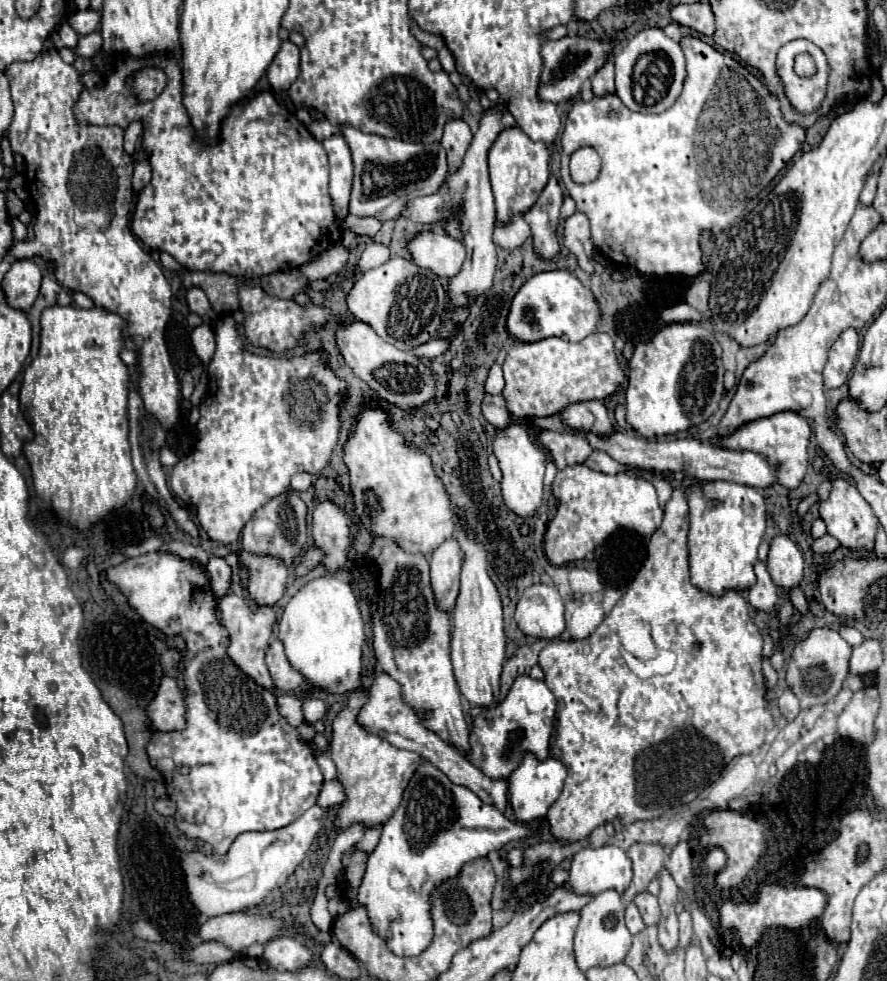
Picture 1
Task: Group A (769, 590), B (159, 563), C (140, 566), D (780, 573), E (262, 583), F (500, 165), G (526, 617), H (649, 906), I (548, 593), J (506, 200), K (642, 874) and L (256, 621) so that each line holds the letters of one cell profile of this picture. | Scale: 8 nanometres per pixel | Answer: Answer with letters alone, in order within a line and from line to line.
A
B C
D
E
F J
G I
H
K
L

